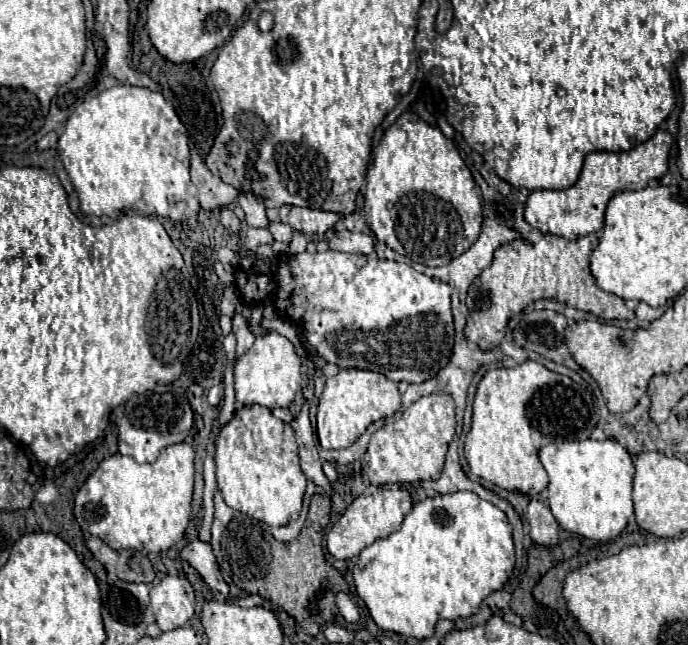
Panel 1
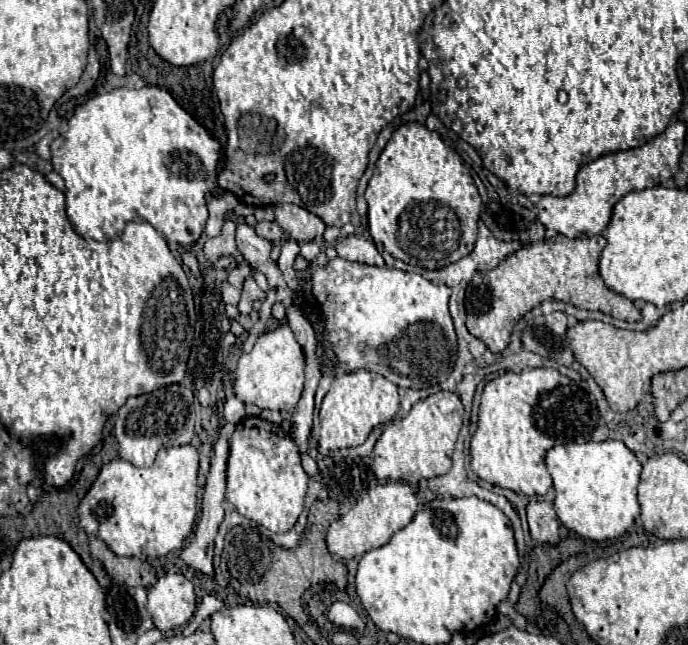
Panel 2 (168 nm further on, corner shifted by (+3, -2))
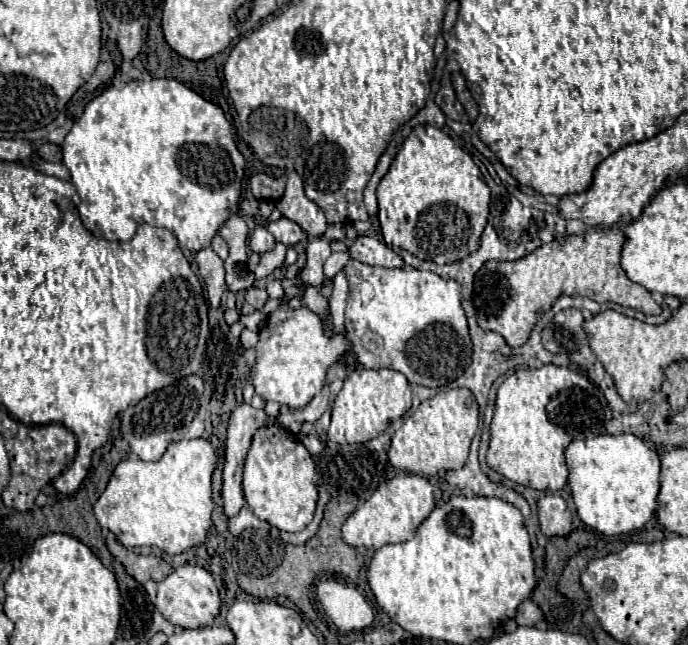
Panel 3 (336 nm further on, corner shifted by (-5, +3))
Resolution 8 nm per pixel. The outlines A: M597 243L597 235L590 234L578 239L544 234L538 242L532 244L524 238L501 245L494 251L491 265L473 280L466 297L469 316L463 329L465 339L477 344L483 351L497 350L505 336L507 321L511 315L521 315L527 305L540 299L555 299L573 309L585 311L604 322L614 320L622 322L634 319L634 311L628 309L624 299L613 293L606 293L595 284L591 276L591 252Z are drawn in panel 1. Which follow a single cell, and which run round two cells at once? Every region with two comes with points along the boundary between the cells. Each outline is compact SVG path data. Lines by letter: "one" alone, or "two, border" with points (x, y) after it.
A: one

